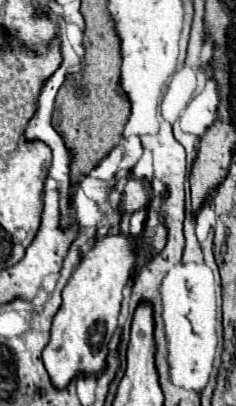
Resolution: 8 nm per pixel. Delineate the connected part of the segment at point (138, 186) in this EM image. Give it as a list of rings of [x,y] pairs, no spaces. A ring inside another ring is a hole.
[[[132,176],[128,178],[124,192],[122,192],[122,212],[136,212],[144,204],[150,206],[150,188],[146,186],[144,180],[134,180]]]

